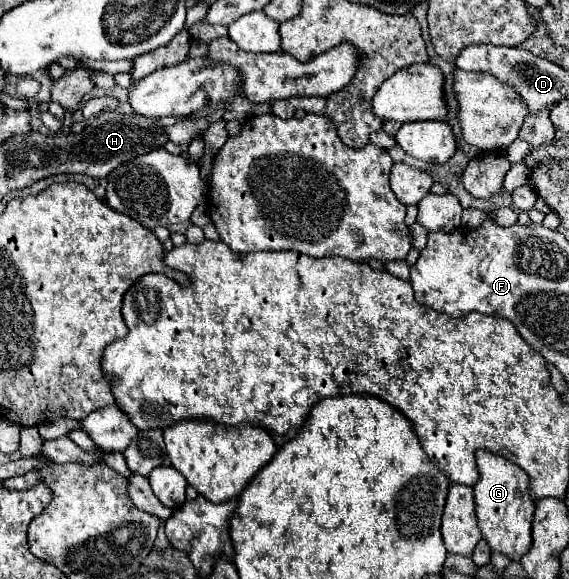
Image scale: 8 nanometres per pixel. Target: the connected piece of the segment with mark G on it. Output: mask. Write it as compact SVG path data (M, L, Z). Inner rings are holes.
M477 451L477 467L481 477L473 489L475 489L477 521L483 539L489 543L491 551L499 551L507 555L511 561L519 561L531 547L531 521L533 521L535 501L527 491L529 477L521 467L491 451Z

